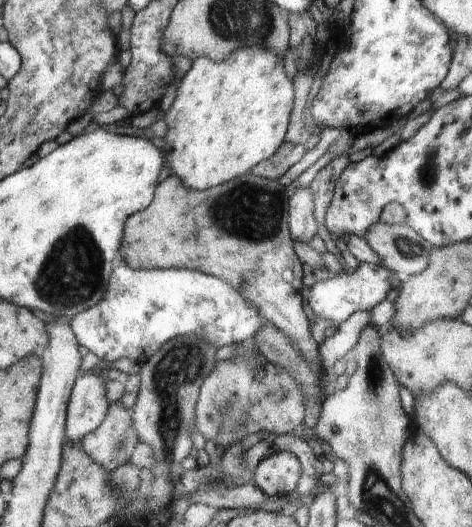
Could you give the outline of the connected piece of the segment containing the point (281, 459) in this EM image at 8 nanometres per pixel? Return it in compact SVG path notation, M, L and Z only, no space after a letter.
M276 450L259 462L254 478L254 484L264 494L287 495L300 480L300 461L292 452Z

